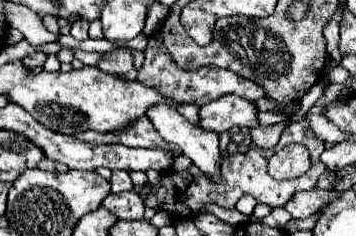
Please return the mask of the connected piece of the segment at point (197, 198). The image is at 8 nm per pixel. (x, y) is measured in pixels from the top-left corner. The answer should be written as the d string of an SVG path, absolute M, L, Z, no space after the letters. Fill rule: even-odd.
M301 120L301 122L291 122L285 126L283 134L281 134L281 140L274 148L264 150L260 148L251 148L247 154L229 154L221 160L221 182L213 182L211 178L205 178L205 174L201 174L201 170L197 170L197 166L189 166L187 170L183 172L177 172L177 170L171 170L167 172L167 182L161 180L157 184L151 184L147 182L147 186L151 186L151 192L147 194L147 198L143 198L143 204L149 206L149 208L155 208L155 210L165 210L171 218L189 218L191 216L197 216L197 214L203 214L205 212L205 206L207 202L209 204L217 204L221 208L235 208L237 200L245 194L253 196L259 204L267 204L271 208L279 208L279 206L285 206L287 200L299 192L299 190L313 190L315 184L317 184L317 178L323 174L323 170L327 170L323 166L323 162L319 160L321 156L321 150L317 148L317 136L313 134L313 130L309 128L309 120ZM291 142L299 142L303 146L307 146L309 154L311 154L311 170L305 172L303 176L299 178L293 178L293 180L273 180L269 174L267 174L267 160L283 149Z

